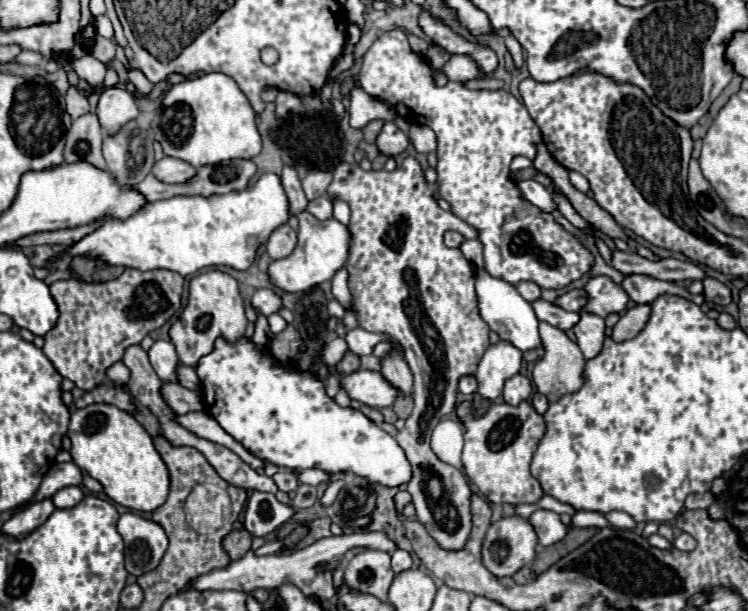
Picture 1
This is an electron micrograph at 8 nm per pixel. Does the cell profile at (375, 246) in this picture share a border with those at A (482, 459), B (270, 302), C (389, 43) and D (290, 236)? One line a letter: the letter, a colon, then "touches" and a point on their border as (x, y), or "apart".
A: touches (468, 480)
B: apart
C: touches (467, 223)
D: apart

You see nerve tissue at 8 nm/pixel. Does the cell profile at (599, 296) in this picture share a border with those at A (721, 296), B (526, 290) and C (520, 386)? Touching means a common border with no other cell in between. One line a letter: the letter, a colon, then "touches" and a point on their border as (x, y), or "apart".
A: apart
B: apart
C: apart

